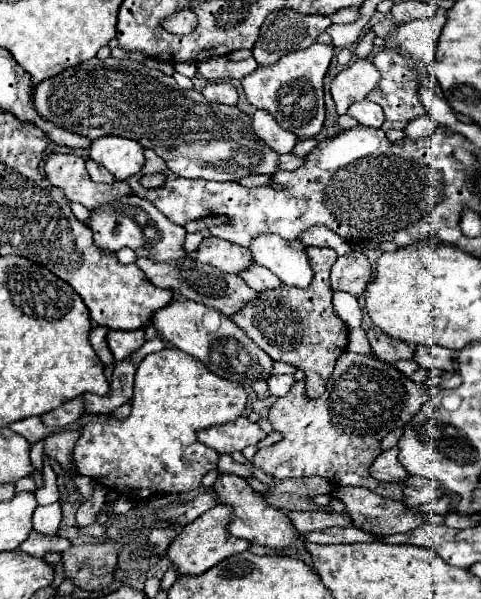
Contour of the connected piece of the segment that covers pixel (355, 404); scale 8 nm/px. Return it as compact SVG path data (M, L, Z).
M344 351L336 361L324 395L316 401L308 401L304 391L304 381L296 381L292 389L274 403L268 421L284 439L272 447L260 449L252 465L274 479L318 475L334 487L366 487L380 497L402 501L404 487L400 483L376 481L370 477L370 465L382 451L380 441L392 429L404 427L428 397L434 395L432 389L426 383L408 381L408 377L380 359Z

